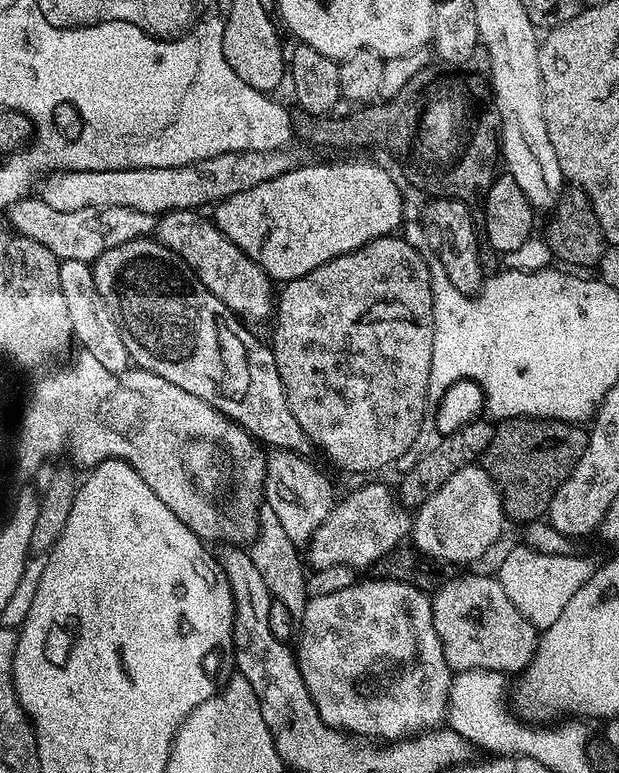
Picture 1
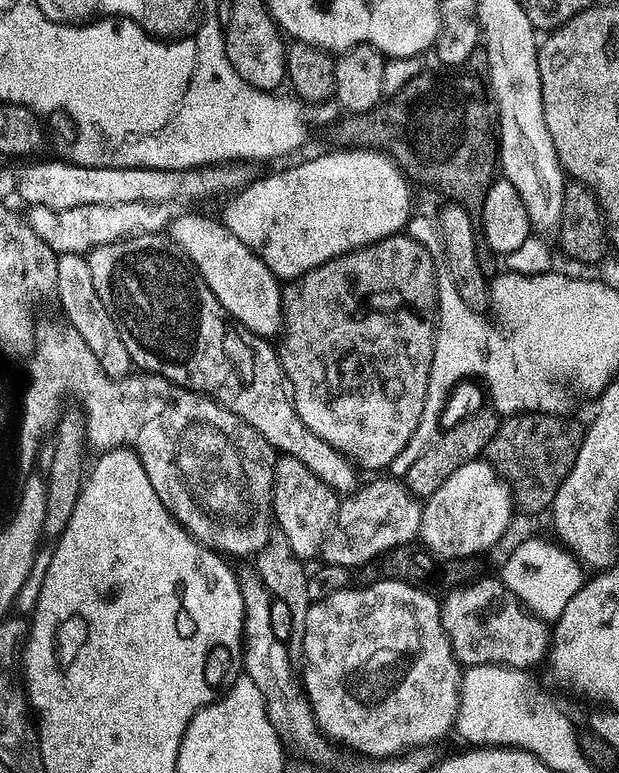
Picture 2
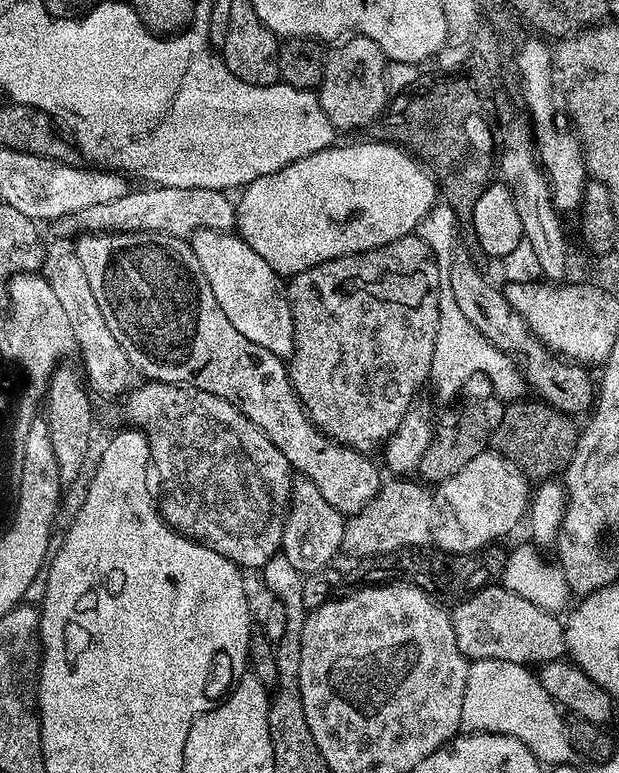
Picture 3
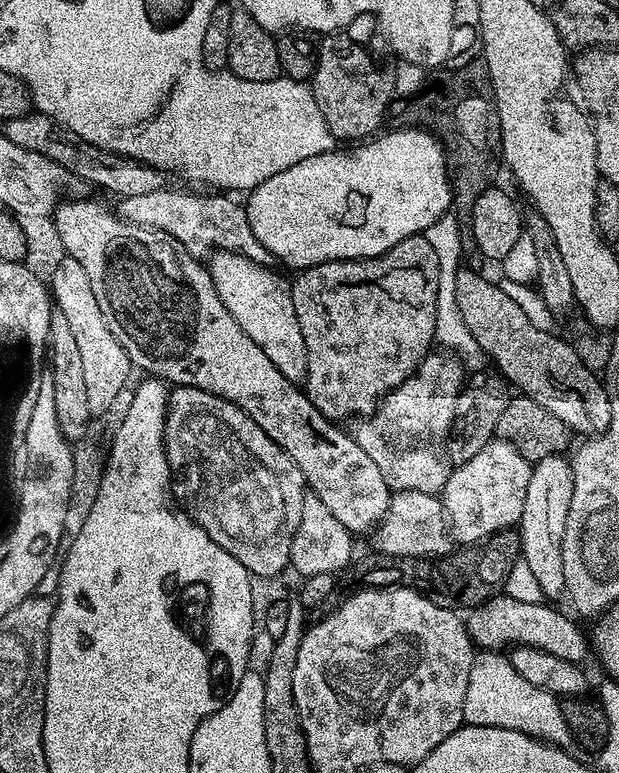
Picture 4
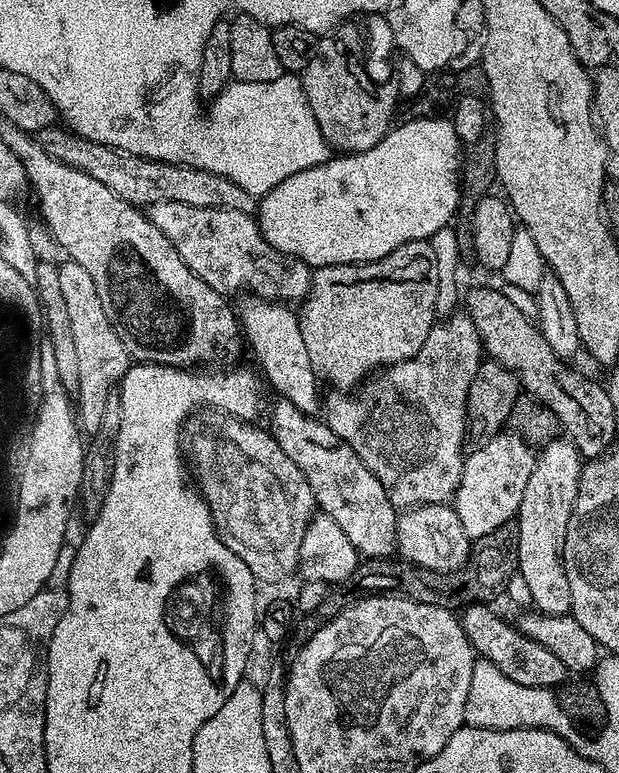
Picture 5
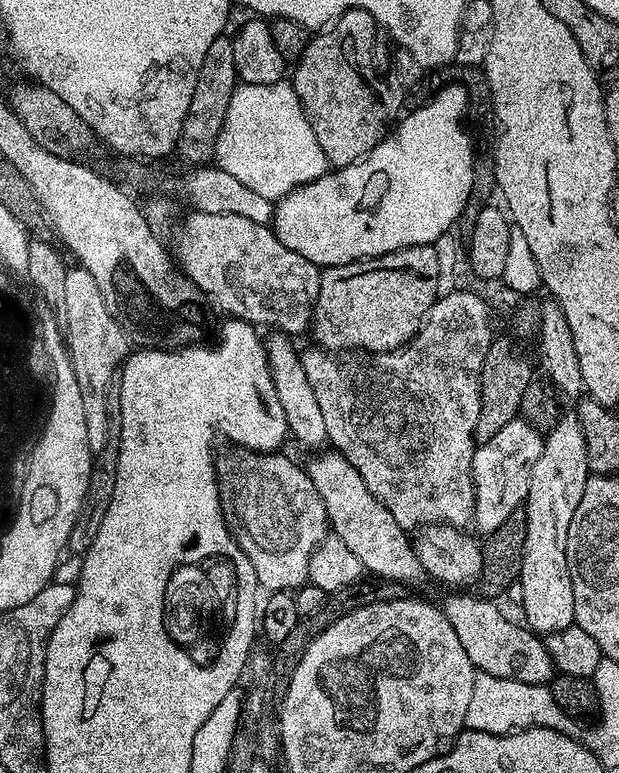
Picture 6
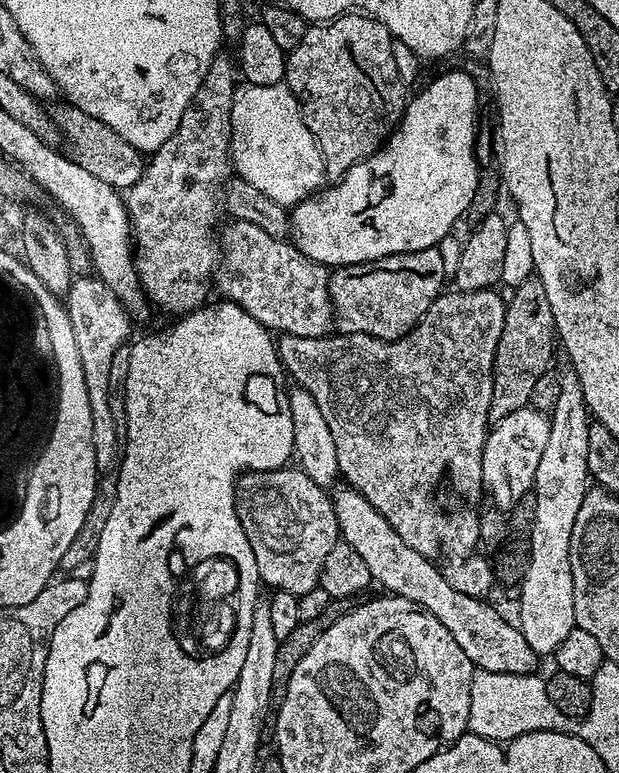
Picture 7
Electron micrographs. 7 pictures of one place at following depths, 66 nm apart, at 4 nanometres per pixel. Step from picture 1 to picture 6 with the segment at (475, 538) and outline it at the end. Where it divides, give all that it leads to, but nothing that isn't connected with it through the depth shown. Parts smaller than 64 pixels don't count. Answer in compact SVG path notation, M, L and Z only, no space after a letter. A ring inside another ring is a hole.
M523 418L506 422L494 438L477 447L472 459L472 481L474 482L474 506L471 519L484 534L498 530L514 510L518 510L527 501L530 490L530 474L538 454L542 454L544 436L537 428L530 426Z

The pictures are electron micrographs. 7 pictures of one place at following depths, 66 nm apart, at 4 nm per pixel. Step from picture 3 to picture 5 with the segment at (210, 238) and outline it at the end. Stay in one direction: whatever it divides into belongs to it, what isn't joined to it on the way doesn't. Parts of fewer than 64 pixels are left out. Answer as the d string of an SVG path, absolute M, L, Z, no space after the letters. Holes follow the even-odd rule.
M248 298L238 308L238 323L242 329L243 339L252 347L260 368L264 371L263 379L276 390L276 396L282 400L294 402L298 410L316 414L322 408L322 392L316 389L318 373L310 362L310 350L306 350L306 342L302 342L300 318L292 312L287 303L269 302L259 298Z

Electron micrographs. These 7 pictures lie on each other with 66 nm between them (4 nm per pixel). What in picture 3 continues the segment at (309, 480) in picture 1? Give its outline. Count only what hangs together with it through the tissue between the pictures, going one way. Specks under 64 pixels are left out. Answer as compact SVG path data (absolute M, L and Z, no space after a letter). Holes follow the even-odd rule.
M303 478L292 481L292 497L288 503L288 514L284 518L284 542L282 555L290 558L294 570L305 574L329 567L336 555L341 555L344 546L345 517L322 494L314 482Z

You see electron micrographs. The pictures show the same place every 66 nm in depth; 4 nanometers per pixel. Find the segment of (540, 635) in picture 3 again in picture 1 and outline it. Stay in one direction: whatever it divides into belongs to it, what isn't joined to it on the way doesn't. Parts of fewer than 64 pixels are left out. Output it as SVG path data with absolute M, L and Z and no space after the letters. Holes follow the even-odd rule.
M456 576L435 589L432 601L432 617L434 630L438 630L438 638L442 642L442 654L446 654L446 662L453 673L466 670L486 670L501 674L519 674L528 667L532 653L536 651L538 629L522 614L518 614L518 606L506 598L506 590L502 590L499 579L492 576Z

